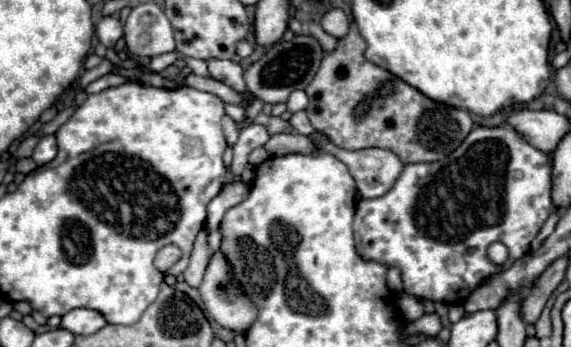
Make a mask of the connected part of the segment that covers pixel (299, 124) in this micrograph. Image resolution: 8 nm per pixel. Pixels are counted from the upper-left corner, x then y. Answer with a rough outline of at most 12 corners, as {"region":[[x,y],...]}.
{"region":[[306,111],[294,113],[290,125],[306,137],[316,135]]}

